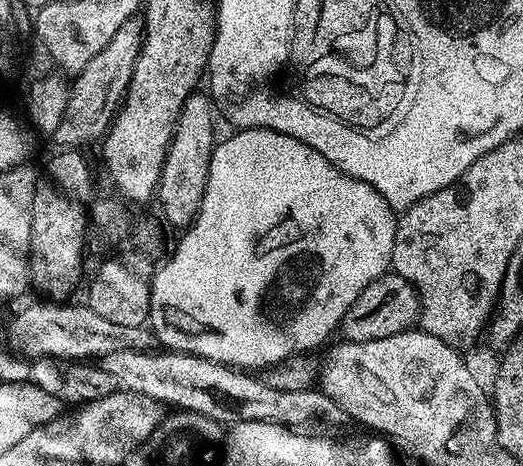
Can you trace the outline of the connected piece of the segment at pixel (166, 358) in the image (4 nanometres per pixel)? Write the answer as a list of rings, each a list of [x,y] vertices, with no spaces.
[[[146,349],[110,351],[110,355],[99,358],[98,363],[123,392],[146,395],[165,406],[177,410],[189,409],[192,413],[206,415],[221,423],[261,421],[289,427],[308,427],[311,421],[329,421],[336,425],[345,420],[343,411],[319,388],[278,391],[266,384],[263,376],[234,369],[231,365],[219,365],[217,361],[202,359],[193,353],[156,352]]]

